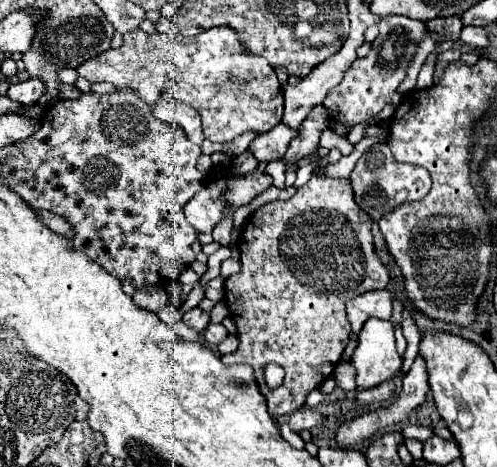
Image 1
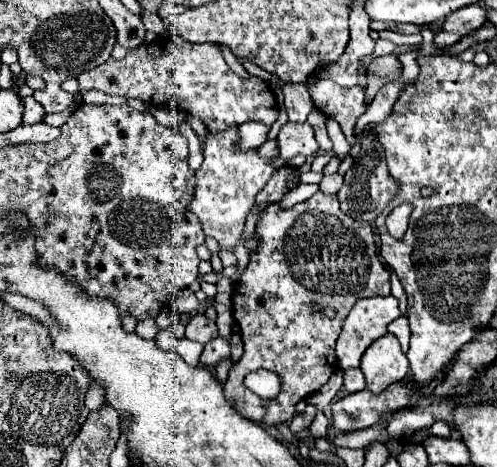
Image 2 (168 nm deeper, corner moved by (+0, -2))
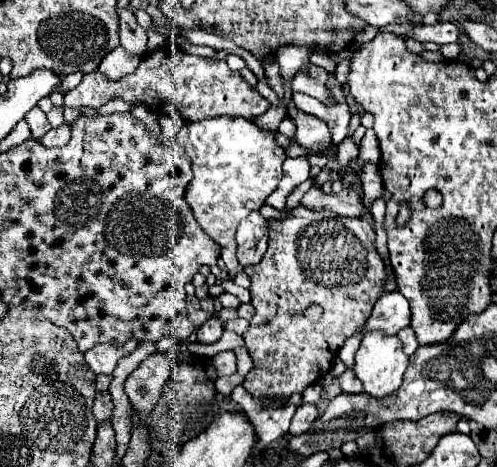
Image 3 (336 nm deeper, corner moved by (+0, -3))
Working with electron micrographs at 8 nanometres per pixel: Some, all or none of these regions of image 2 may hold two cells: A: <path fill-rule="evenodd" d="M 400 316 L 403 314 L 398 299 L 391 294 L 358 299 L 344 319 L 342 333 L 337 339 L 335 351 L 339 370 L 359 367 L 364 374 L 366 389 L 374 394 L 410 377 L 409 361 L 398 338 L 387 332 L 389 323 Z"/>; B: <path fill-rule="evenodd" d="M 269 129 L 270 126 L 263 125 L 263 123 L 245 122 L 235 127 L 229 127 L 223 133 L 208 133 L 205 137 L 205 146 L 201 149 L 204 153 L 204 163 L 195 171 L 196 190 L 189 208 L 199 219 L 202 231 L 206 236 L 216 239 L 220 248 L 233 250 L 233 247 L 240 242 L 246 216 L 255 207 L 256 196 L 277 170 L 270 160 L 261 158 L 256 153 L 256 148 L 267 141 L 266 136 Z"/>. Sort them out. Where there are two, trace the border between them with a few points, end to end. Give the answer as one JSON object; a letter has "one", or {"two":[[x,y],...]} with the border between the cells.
{"A":{"two":[[386,331],[363,351],[359,366]]},"B":{"two":[[237,126],[237,138],[234,145],[242,151],[250,148],[255,149]]}}

